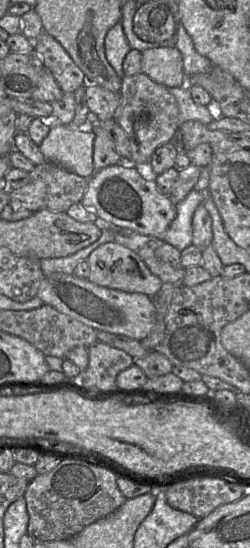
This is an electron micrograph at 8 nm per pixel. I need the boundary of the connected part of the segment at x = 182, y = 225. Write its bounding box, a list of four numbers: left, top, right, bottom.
[163,189,206,251]

